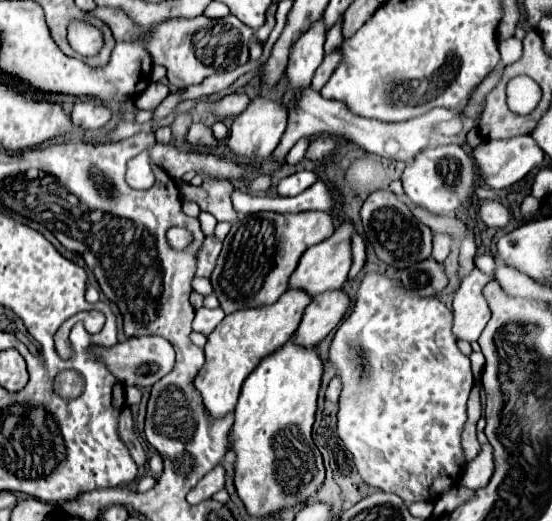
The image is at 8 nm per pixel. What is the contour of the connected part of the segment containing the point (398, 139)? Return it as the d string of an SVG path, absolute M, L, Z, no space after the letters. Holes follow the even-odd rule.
M307 88L295 108L293 108L293 122L289 122L279 146L273 152L273 160L283 164L287 152L291 150L291 146L303 138L303 136L333 136L333 138L345 138L355 142L357 146L361 146L363 150L389 158L389 160L403 160L403 162L411 162L419 150L427 148L427 146L441 146L441 144L463 144L465 142L465 134L475 126L475 118L465 116L465 110L457 112L457 110L449 110L449 108L435 108L429 110L423 116L405 120L405 122L397 122L397 124L387 124L387 122L379 122L379 120L371 120L371 118L363 118L363 116L355 116L353 112L349 112L349 108L345 108L345 104L337 102L337 100L327 100L323 98L319 92L311 92L311 88ZM457 116L459 116L459 128L457 128ZM445 124L445 128L451 128L453 124L453 134L445 134L441 132L441 126Z

